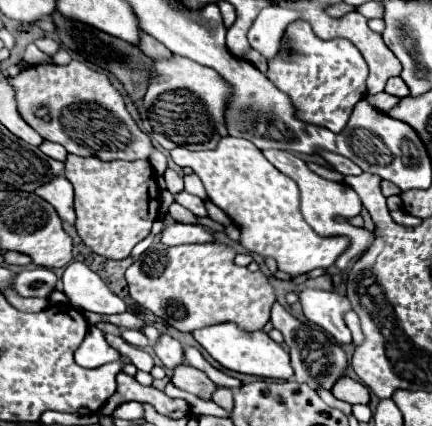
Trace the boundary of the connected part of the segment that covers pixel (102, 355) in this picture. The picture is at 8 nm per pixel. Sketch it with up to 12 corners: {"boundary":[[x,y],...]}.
{"boundary":[[91,327],[75,361],[83,367],[99,367],[119,361],[121,353],[97,337]]}

